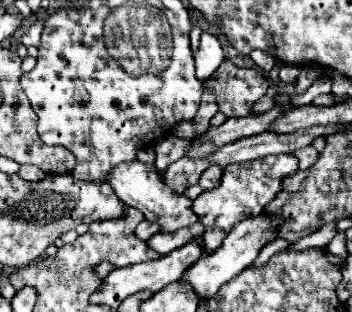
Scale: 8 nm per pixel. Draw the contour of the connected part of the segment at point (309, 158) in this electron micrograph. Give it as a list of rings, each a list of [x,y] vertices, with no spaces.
[[[314,146],[300,148],[300,152],[292,152],[292,154],[298,158],[298,166],[300,166],[300,170],[310,168],[310,166],[316,162],[316,158],[318,158],[318,150],[316,150]]]

